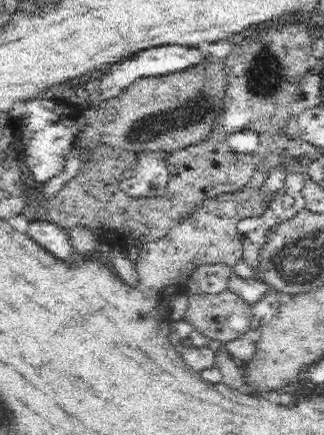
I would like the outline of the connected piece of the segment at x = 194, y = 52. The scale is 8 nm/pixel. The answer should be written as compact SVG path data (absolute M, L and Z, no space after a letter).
M164 45L152 47L123 58L119 64L111 64L111 68L105 70L105 74L100 79L100 96L109 99L119 96L128 86L141 77L156 77L163 74L171 74L179 72L179 70L187 70L195 66L203 65L207 62L214 62L211 56L205 56L197 47L189 47L182 45Z

